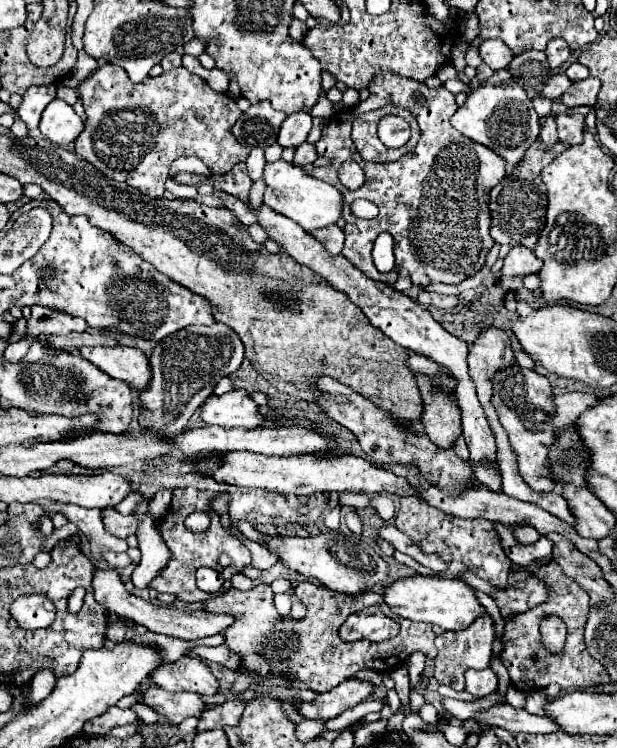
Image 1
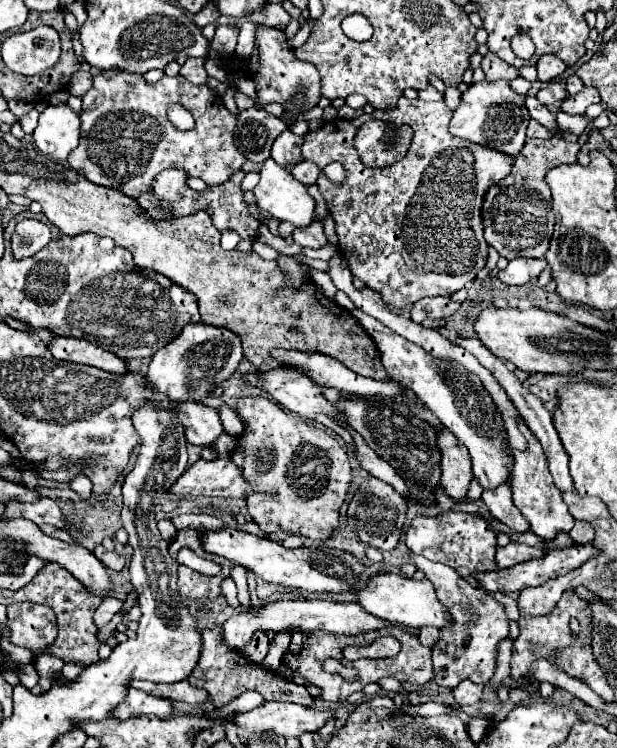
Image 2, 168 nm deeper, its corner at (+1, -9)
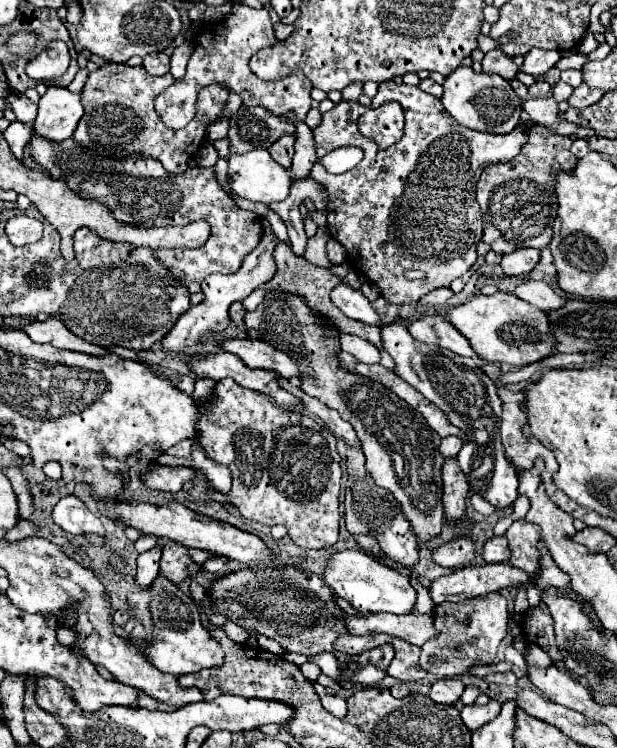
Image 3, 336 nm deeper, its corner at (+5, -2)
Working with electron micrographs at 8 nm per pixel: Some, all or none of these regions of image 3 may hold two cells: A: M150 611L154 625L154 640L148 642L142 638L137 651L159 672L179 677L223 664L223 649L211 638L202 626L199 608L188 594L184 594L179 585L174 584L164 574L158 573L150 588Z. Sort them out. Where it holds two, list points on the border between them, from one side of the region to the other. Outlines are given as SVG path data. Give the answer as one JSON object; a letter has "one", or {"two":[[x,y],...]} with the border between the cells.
{"A":"one"}

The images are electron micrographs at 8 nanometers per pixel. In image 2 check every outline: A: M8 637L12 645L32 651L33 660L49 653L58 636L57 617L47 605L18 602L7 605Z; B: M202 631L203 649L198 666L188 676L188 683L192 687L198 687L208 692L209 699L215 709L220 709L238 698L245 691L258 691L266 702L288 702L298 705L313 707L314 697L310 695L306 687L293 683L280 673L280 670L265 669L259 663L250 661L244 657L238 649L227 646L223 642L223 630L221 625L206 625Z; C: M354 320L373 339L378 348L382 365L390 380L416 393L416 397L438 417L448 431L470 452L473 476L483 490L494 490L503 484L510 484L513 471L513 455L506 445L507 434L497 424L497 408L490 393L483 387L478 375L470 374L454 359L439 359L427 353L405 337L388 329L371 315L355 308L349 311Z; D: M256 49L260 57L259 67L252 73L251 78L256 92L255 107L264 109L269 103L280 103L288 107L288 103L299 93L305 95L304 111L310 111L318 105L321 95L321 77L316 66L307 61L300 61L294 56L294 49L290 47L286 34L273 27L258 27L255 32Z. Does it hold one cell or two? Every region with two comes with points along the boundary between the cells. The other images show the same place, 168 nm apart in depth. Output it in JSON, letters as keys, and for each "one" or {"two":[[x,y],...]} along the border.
{"A":"one","B":"one","C":"one","D":"one"}

